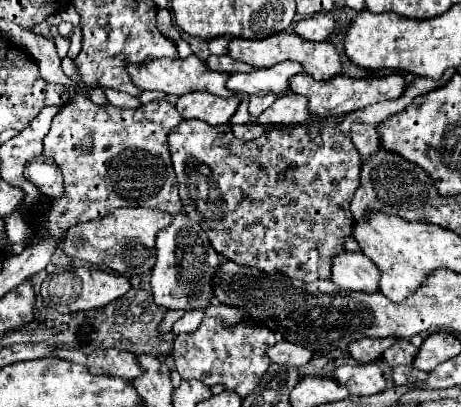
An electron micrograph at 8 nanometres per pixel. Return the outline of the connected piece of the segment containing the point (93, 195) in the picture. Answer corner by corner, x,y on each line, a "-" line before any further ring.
75,95
75,101
69,107
63,107
51,123
51,131
43,139
43,155
51,157
65,181
65,193
61,199
51,201
51,209
47,213
38,215
37,225
33,225
35,241
41,237
59,237
63,235
69,227
91,221
91,219
101,219
109,211
115,211
119,207
151,207
151,209
161,209
171,215
181,213
181,199
177,193
177,177
171,167
171,157
169,157
169,145
167,145
167,135
171,129
175,129
183,117
179,117
177,109
169,101
153,101
147,103
139,109
119,109
113,105
93,105
91,99

